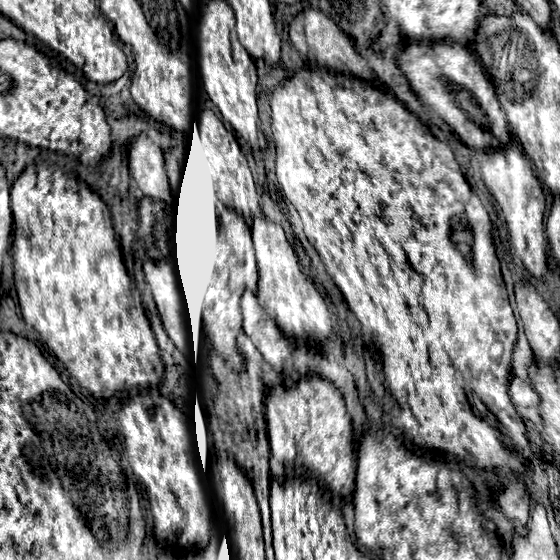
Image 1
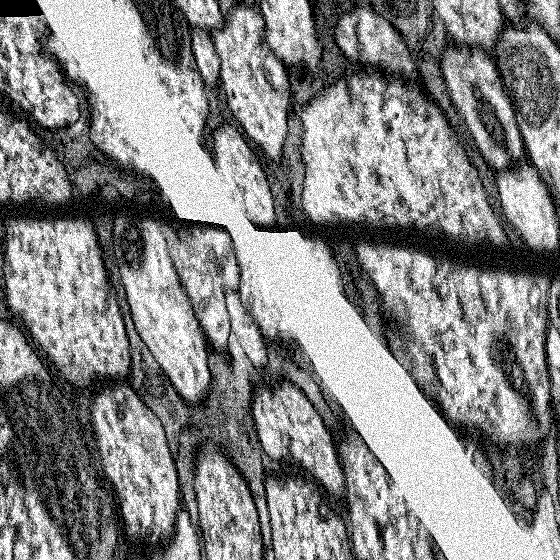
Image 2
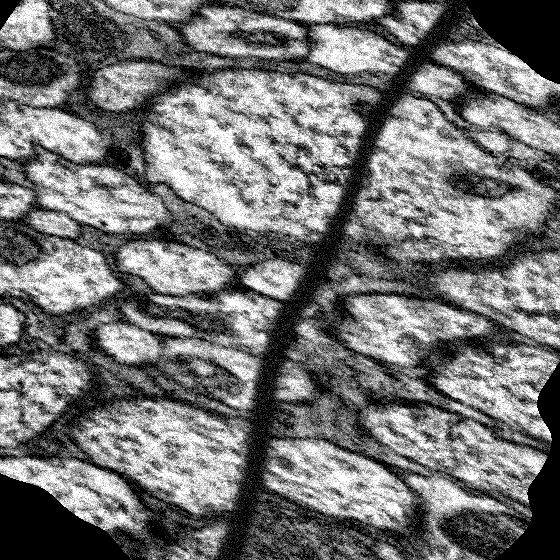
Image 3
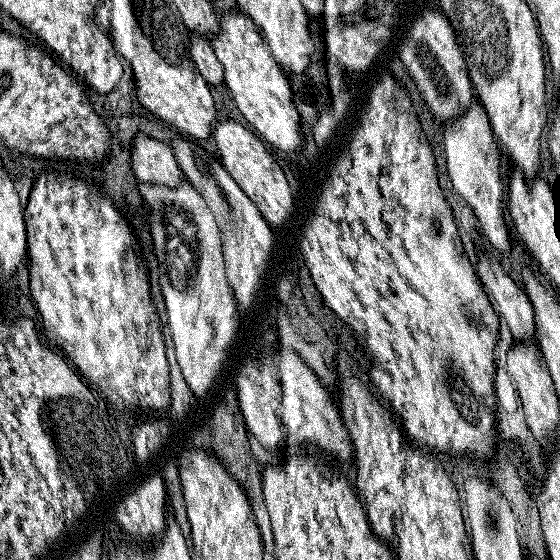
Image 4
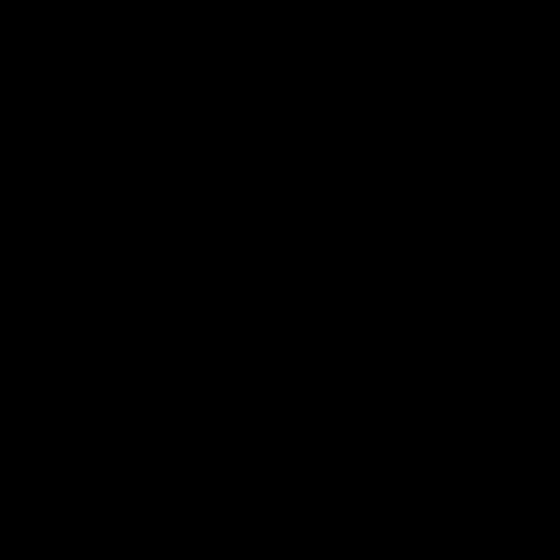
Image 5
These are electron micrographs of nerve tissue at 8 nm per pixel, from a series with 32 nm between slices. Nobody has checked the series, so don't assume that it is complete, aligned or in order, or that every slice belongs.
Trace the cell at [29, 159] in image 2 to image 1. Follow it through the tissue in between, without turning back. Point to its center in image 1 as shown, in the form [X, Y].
[38, 107]

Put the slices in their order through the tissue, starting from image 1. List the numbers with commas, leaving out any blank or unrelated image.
1, 2, 3, 4

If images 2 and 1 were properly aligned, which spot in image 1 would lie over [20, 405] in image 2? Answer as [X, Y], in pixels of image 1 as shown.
[41, 414]

